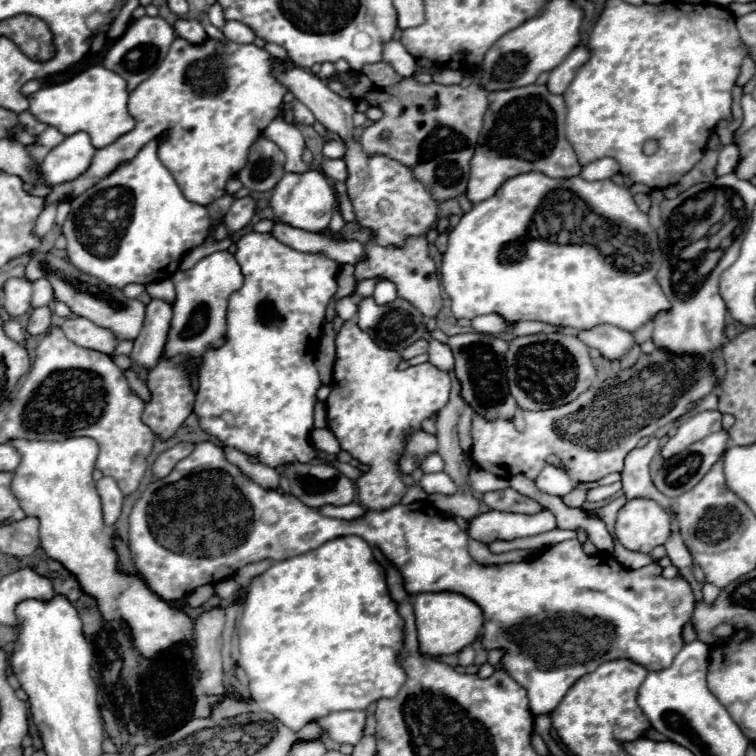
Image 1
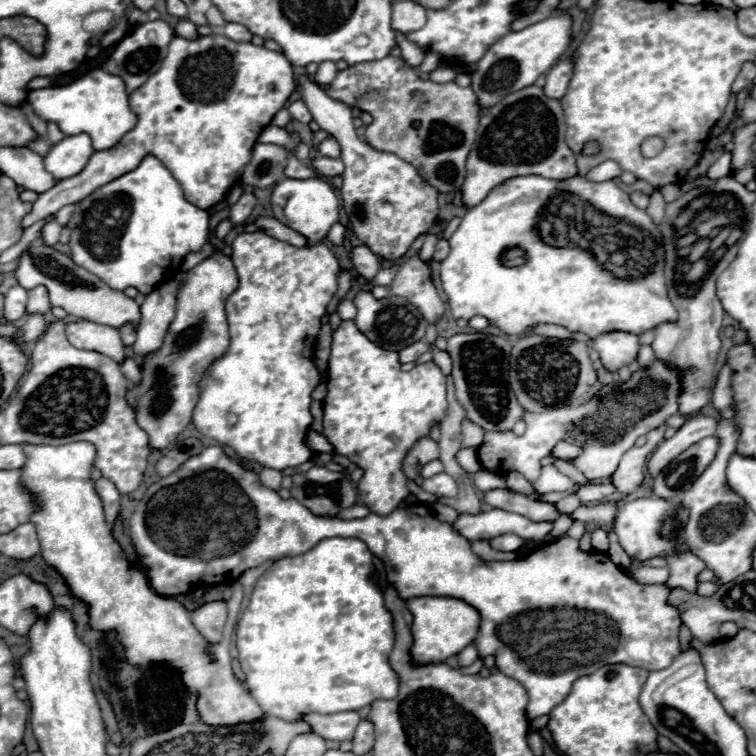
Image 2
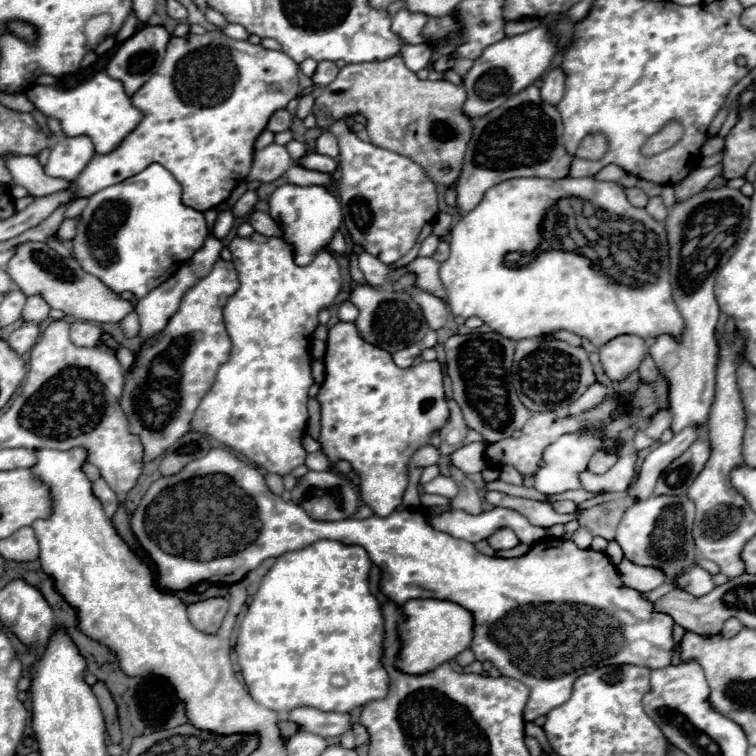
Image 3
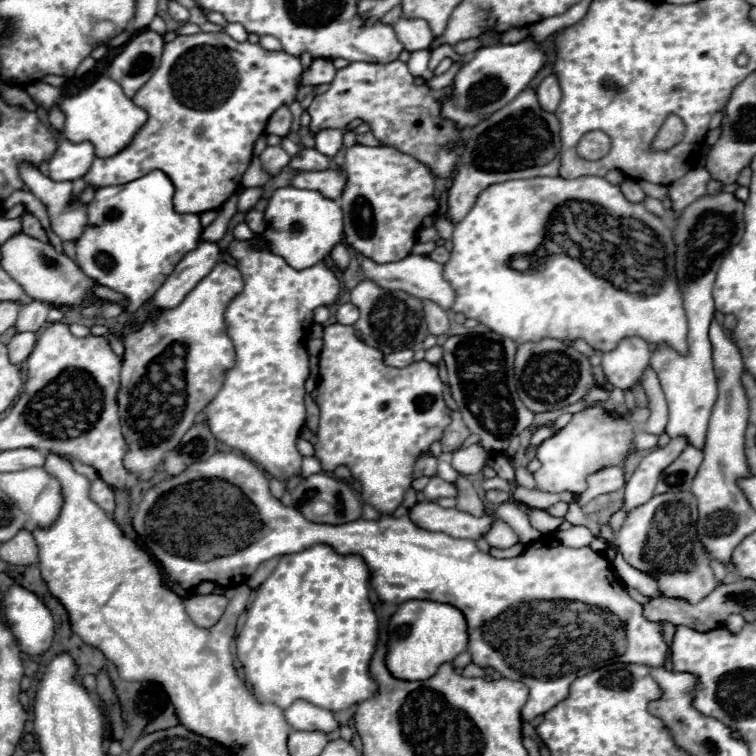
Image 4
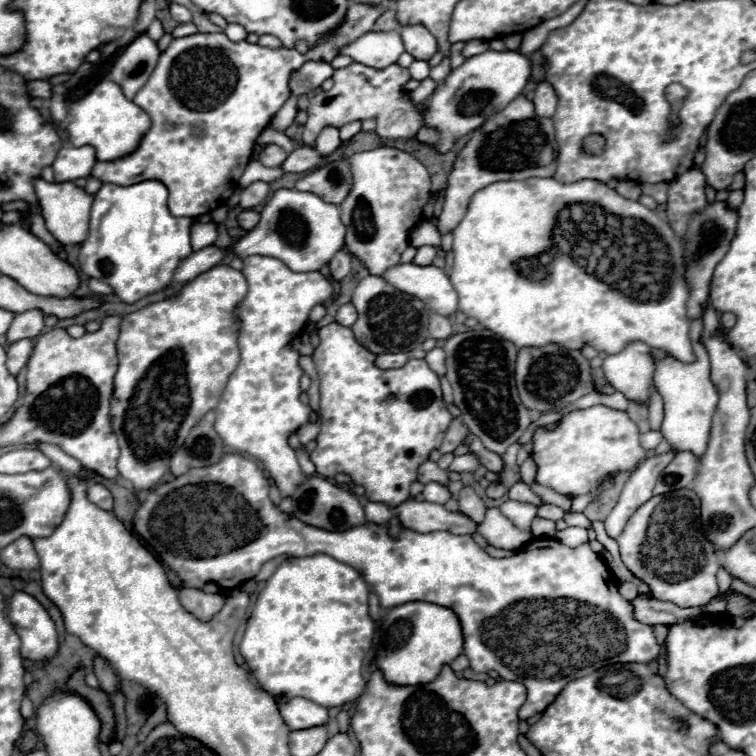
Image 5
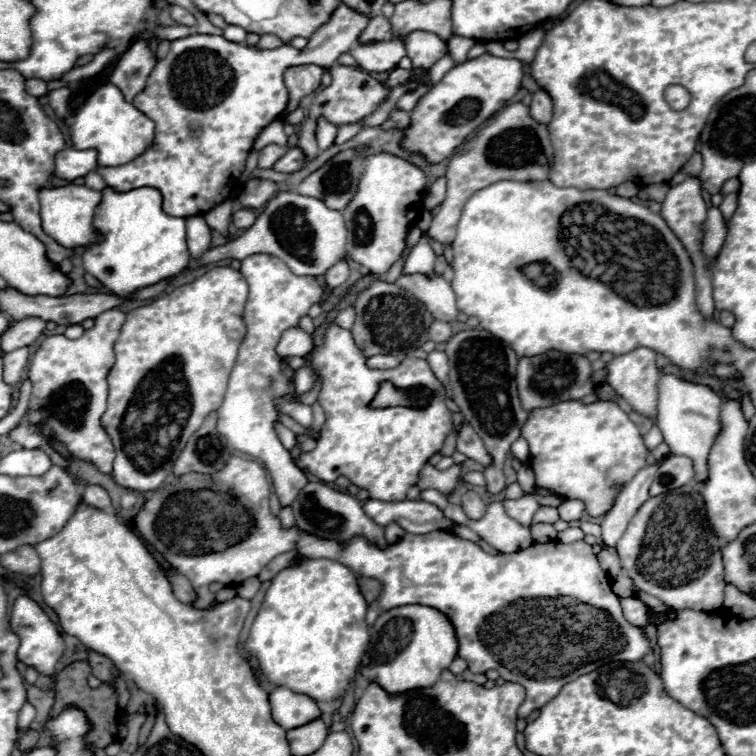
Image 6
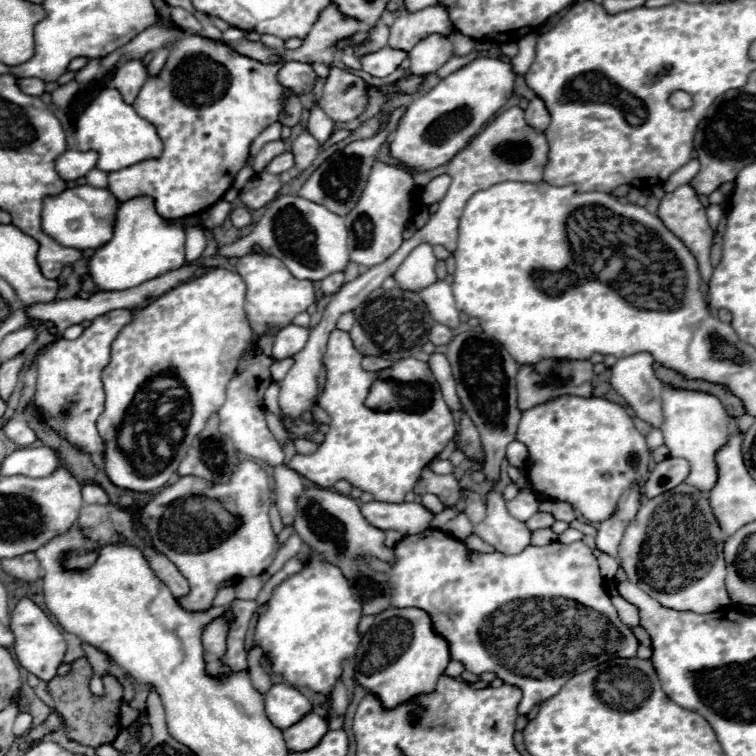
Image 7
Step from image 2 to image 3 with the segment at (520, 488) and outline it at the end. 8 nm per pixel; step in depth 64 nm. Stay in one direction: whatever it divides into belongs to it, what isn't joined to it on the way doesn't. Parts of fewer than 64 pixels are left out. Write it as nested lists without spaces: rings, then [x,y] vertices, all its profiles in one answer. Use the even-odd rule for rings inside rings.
[[[502,466],[500,468],[502,472],[502,476],[500,476],[500,480],[504,480],[504,482],[508,482],[508,484],[518,484],[518,486],[522,486],[522,474],[516,470],[516,468],[512,468],[512,466]]]

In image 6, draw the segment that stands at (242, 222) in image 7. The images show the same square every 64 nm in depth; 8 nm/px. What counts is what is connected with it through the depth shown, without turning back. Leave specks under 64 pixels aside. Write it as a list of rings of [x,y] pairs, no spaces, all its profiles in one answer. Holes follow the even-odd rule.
[[[242,208],[242,210],[234,212],[234,216],[232,216],[234,226],[236,226],[236,228],[240,228],[240,230],[250,228],[250,226],[254,224],[254,220],[256,220],[256,214],[254,214],[252,210],[248,210],[248,208]]]

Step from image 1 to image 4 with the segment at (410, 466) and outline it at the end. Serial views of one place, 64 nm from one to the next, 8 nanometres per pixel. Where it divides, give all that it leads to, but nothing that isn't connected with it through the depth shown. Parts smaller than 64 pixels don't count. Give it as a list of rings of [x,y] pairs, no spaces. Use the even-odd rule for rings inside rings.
[[[430,452],[420,454],[414,464],[414,476],[420,478],[420,476],[434,476],[434,474],[436,474],[436,458]]]

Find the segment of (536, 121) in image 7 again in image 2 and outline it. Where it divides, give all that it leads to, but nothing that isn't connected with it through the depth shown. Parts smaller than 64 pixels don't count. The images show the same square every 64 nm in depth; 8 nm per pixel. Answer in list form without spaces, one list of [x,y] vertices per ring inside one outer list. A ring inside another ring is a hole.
[[[566,56],[564,60],[560,60],[546,76],[546,86],[544,86],[544,92],[546,96],[550,98],[562,98],[566,88],[568,88],[568,82],[572,78],[572,70],[574,70],[574,60],[572,56]]]

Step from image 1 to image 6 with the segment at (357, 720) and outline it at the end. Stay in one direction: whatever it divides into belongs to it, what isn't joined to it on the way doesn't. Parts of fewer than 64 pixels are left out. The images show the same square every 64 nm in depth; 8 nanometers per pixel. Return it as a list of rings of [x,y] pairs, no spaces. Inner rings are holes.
[[[274,688],[270,692],[270,704],[272,704],[274,720],[286,730],[304,726],[320,718],[322,714],[318,704],[312,698],[304,694],[296,694],[288,688]]]

